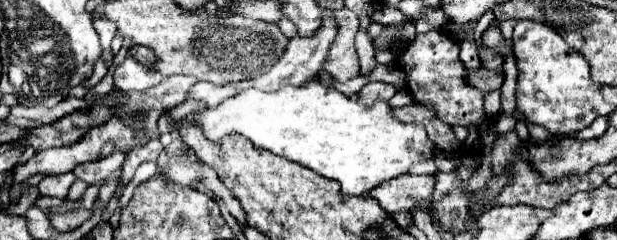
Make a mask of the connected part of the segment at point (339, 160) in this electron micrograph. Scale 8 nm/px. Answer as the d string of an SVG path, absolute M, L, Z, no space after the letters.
M320 82L300 88L282 86L276 92L250 88L224 100L224 104L188 114L184 122L198 126L212 142L240 134L260 150L302 164L324 178L338 180L344 196L368 194L376 184L408 172L410 164L430 158L434 148L424 128L392 118L388 102L362 106L334 88L324 88Z

